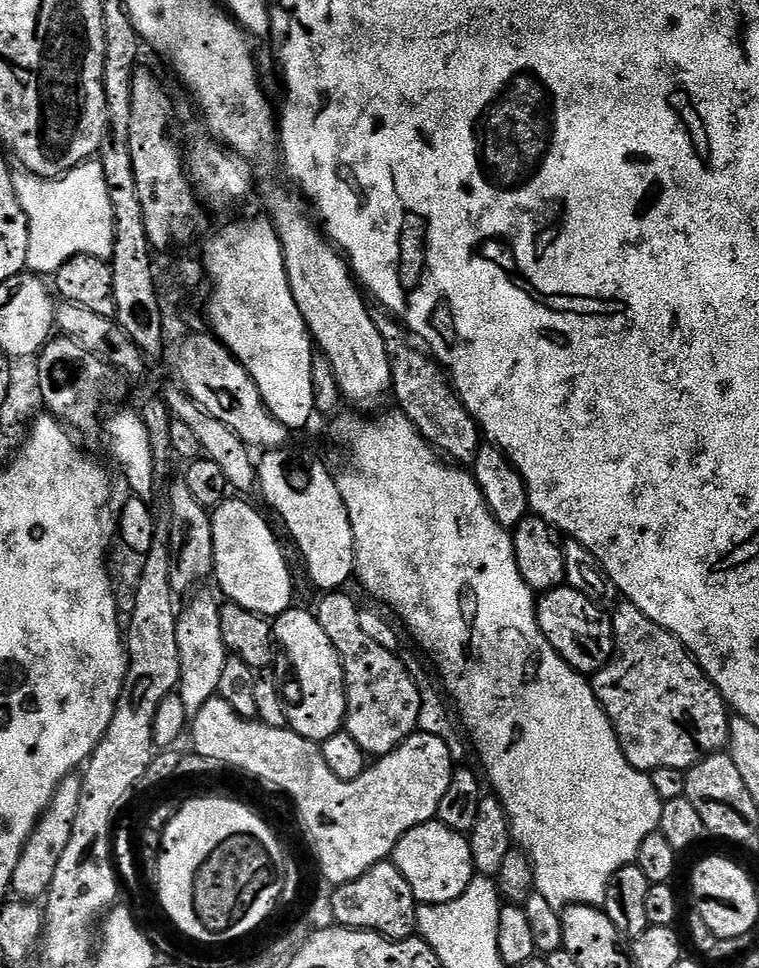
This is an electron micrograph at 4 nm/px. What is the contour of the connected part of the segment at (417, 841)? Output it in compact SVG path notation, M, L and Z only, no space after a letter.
M435 818L426 824L416 824L397 842L394 863L402 870L402 878L410 882L410 890L414 890L414 898L420 904L454 902L470 886L474 875L467 835L450 830Z

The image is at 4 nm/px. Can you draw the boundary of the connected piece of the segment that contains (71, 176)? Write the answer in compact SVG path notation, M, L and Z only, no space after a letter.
M99 159L86 160L54 180L42 180L31 174L17 175L14 190L28 219L28 255L33 273L54 274L75 256L93 256L111 261L114 250L114 210L110 206L110 190L106 186Z

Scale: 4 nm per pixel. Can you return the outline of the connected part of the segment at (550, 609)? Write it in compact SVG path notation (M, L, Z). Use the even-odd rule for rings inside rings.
M561 586L541 595L536 602L536 617L546 642L554 646L556 653L576 672L595 674L612 658L616 639L612 636L612 621L605 609L594 606L586 594L578 594L573 588Z

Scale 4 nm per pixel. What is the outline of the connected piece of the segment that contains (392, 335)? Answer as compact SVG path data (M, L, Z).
M377 315L375 321L376 329L382 334L388 351L388 361L392 371L391 395L396 396L395 407L403 412L406 418L410 418L410 422L414 422L422 438L426 438L426 442L431 444L441 457L460 466L471 465L482 447L482 433L475 418L460 401L460 396L452 387L452 382L444 369L415 343L407 344L403 340L403 336L406 336L405 329L391 315Z

